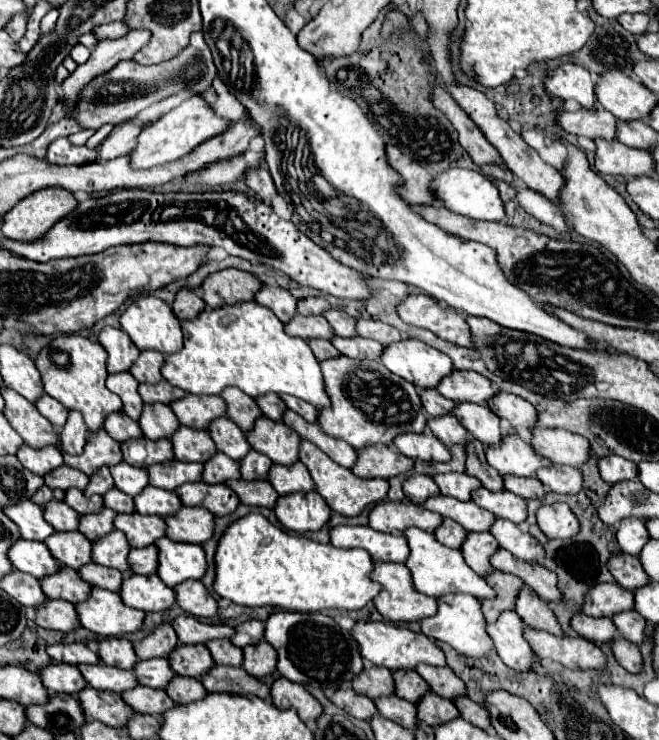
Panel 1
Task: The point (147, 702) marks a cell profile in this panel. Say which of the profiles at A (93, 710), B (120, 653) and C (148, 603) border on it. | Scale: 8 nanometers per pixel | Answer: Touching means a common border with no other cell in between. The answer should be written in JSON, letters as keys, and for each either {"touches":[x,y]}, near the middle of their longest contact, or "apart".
{"A":{"touches":[128,704]},"B":"apart","C":"apart"}

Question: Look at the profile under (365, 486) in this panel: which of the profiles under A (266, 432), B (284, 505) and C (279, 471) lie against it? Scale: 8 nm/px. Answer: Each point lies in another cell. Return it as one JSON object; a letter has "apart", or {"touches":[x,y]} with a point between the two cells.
{"A":{"touches":[299,449]},"B":{"touches":[324,499]},"C":{"touches":[309,473]}}

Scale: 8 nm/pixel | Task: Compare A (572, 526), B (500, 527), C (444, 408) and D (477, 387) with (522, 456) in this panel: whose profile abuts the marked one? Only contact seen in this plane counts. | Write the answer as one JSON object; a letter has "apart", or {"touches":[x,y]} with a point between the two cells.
{"A":"apart","B":"apart","C":"apart","D":"apart"}

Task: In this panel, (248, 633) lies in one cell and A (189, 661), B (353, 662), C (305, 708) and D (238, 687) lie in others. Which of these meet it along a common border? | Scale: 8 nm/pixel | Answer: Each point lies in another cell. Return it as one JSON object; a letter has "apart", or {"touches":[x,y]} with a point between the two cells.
{"A":"apart","B":{"touches":[263,631]},"C":"apart","D":"apart"}

